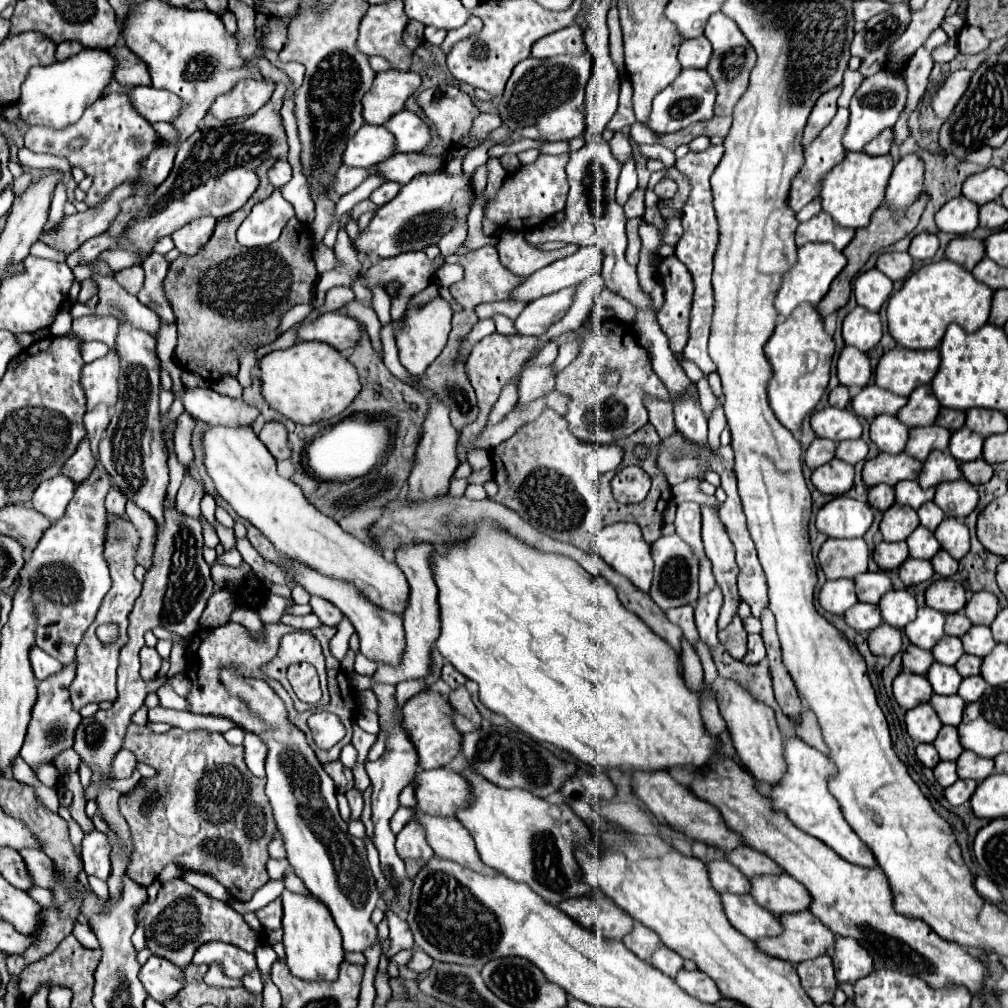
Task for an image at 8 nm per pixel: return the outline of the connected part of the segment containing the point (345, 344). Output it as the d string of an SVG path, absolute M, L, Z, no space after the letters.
M326 312L312 324L302 326L298 330L298 338L326 342L342 352L342 350L354 348L360 342L362 328L360 328L360 322L350 316L344 316L340 312Z

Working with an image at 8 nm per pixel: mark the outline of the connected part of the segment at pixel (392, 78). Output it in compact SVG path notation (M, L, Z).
M410 70L378 72L372 88L362 98L364 120L368 124L388 122L388 118L404 110L406 100L418 90L420 84L422 84L422 76Z

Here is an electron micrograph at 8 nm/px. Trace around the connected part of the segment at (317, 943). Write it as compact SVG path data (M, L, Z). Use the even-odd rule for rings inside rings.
M290 890L282 892L282 904L284 904L284 948L286 948L286 964L290 968L290 974L306 980L306 982L332 982L338 978L338 968L344 960L342 950L342 938L340 930L336 928L332 914L320 900L314 896L300 896Z

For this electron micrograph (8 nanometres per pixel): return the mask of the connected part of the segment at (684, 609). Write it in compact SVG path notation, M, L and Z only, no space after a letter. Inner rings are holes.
M680 606L680 608L670 608L666 612L668 620L672 620L674 624L678 624L684 632L684 636L688 638L690 644L694 644L698 640L698 630L694 624L694 608L692 606Z

